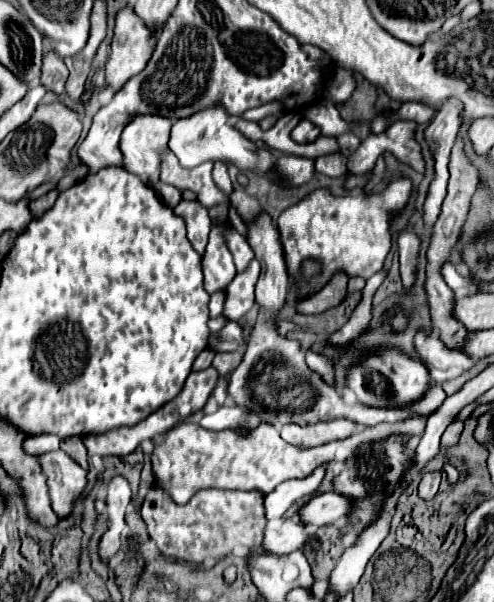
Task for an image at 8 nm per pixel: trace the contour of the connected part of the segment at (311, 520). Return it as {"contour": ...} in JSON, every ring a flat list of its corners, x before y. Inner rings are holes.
{"contour":[[333,490,313,496,309,504,301,510,301,518,307,530,319,538,317,530,321,526,331,524,332,518,349,514,351,508,355,508,355,502,351,502,351,498,345,498]]}

